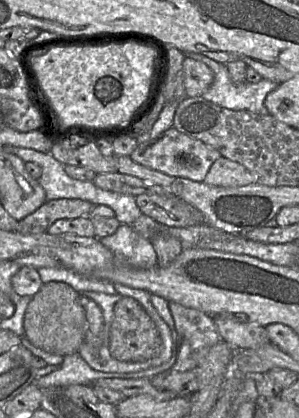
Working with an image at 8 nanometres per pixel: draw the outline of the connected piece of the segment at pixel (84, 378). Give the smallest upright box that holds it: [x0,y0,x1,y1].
[34,334,178,388]

